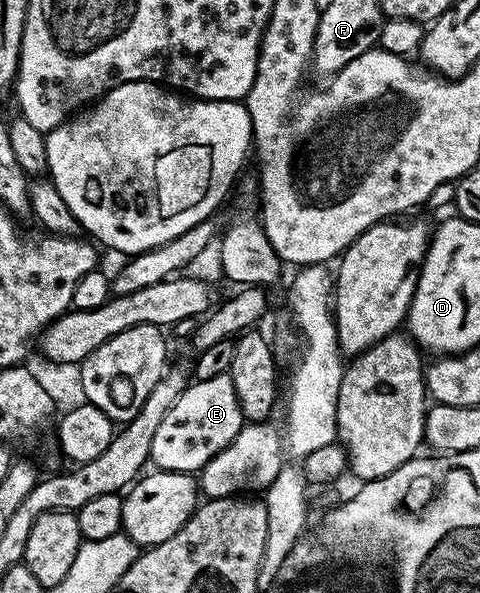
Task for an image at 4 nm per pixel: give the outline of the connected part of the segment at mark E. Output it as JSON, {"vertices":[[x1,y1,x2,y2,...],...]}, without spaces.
{"vertices":[[228,373,190,382,175,405,167,409,167,417,163,417,159,430,155,432,149,454,152,466,163,471,200,472,211,457,231,445,242,426,239,397,235,397,235,385]]}

